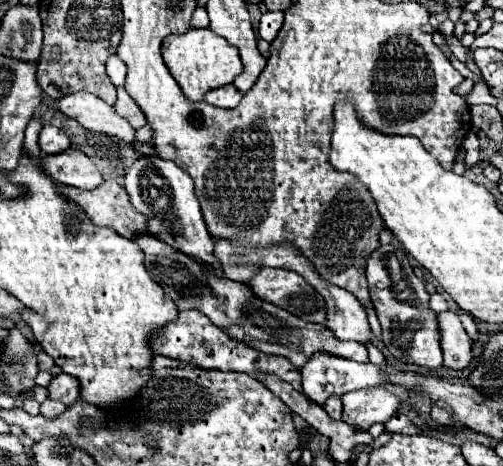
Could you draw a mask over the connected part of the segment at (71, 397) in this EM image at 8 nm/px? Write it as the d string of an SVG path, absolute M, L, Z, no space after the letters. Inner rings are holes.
M69 374L55 376L47 390L49 390L49 398L61 400L65 406L71 406L73 402L77 402L81 394L79 380L75 380L75 376L69 376Z

